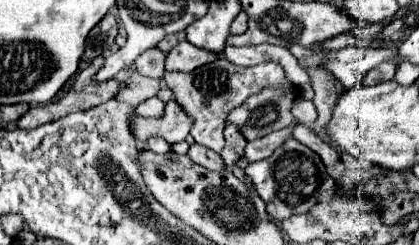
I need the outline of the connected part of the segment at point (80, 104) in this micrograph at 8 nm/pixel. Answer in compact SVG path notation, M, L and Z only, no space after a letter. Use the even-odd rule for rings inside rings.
M93 59L91 65L77 75L71 89L61 99L47 103L43 107L31 107L29 113L25 113L25 117L21 117L17 121L17 127L19 129L33 129L43 123L57 121L69 113L85 111L85 109L97 107L97 105L113 99L119 93L121 83L115 79L97 81L95 75L101 69L101 65L103 65L103 61Z

